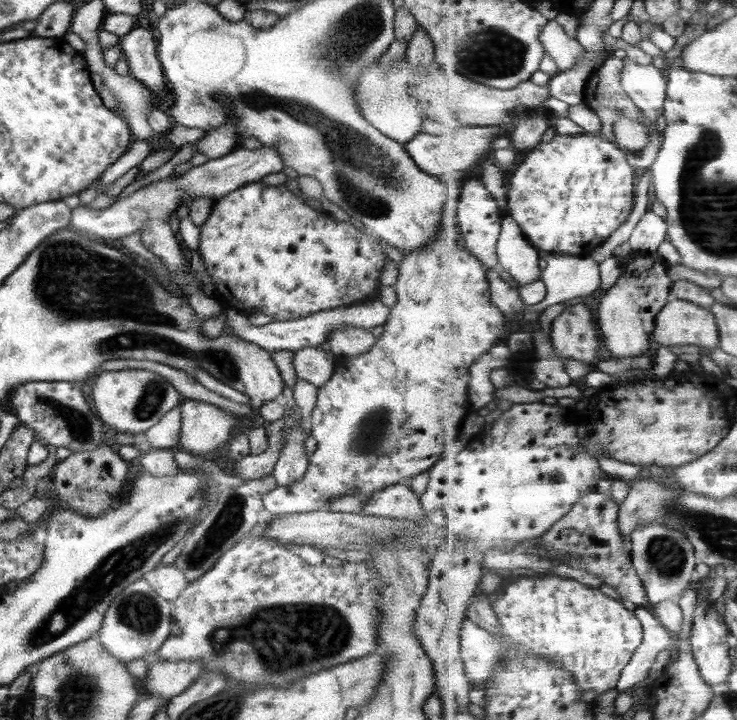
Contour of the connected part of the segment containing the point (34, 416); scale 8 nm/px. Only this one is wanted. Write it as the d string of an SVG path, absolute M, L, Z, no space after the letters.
M28 382L20 384L10 394L14 404L14 414L20 423L35 432L36 439L48 445L66 447L72 449L73 453L89 452L104 444L102 432L106 425L95 415L82 392L74 388L70 382Z

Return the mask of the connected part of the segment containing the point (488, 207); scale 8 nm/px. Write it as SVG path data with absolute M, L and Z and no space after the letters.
M465 176L461 203L458 206L458 226L466 248L490 269L500 269L498 245L500 244L506 213L500 207L498 199L486 195L475 176Z

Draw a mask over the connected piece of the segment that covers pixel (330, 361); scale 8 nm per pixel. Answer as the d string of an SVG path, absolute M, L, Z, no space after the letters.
M312 346L297 350L292 355L292 366L296 370L297 378L321 387L332 377L337 359L338 356L334 356L323 346Z

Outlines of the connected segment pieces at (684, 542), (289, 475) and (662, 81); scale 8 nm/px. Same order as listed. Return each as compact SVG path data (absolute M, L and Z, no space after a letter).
M652 522L642 524L641 528L634 532L632 542L633 564L645 582L651 606L664 603L666 600L678 600L690 589L692 583L696 582L697 549L690 536L686 536L686 532L668 528L660 522Z
M302 422L294 424L294 428L290 428L284 437L287 442L271 473L277 487L290 487L302 481L309 466L309 460L305 457L306 432L302 430Z
M624 58L623 86L634 103L648 116L652 125L665 115L665 103L669 99L669 81L664 72L654 66L642 65Z

